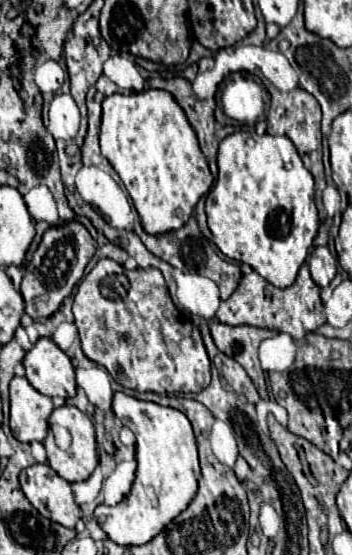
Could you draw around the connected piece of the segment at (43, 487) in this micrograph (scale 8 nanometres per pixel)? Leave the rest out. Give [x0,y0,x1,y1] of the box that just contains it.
[20,465,80,529]

